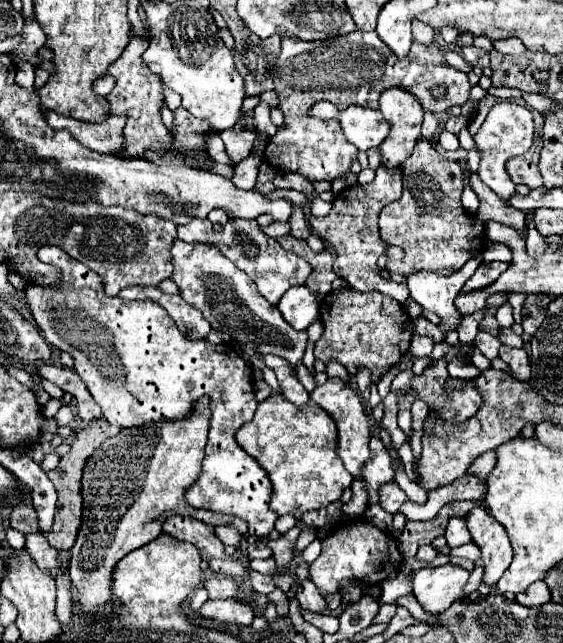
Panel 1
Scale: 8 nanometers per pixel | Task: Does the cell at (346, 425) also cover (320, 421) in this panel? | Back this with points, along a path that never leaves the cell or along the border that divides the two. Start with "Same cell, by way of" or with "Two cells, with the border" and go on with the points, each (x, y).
Two cells, with the border (310, 401), (326, 410), (327, 414), (335, 421), (335, 426), (337, 426), (337, 456), (343, 461), (345, 468), (353, 475), (354, 481)

